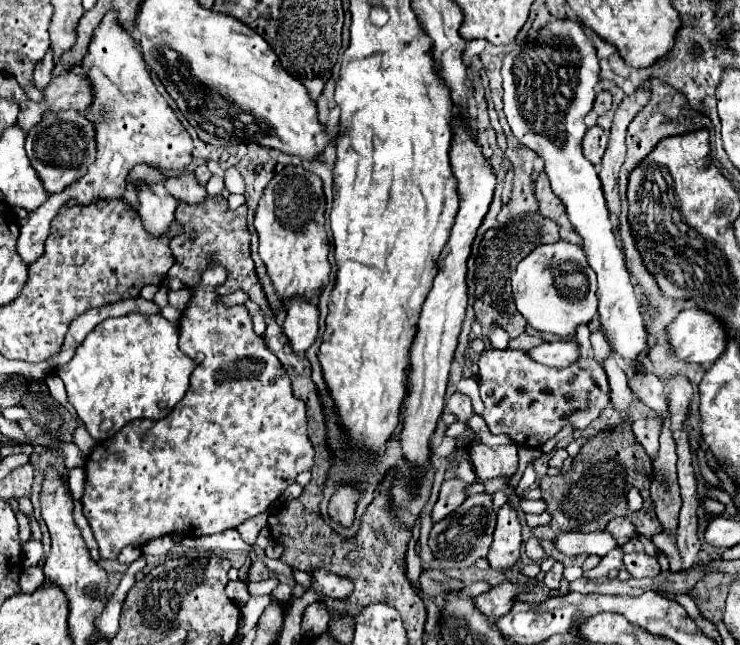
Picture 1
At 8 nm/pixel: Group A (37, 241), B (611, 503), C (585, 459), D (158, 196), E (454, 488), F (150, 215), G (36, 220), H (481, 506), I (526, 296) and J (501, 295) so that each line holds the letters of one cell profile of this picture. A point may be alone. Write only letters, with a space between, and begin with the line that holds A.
A G
B C
D F
E
H
I
J

